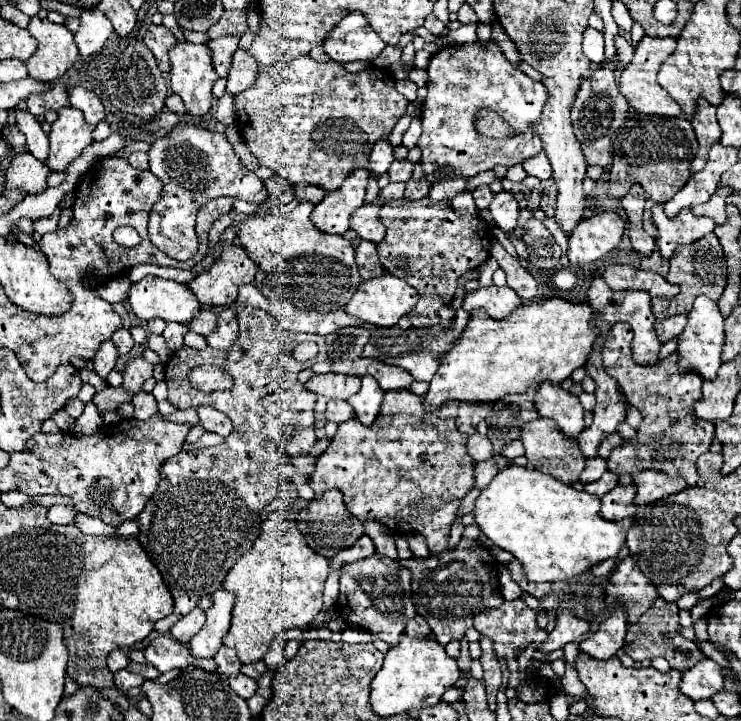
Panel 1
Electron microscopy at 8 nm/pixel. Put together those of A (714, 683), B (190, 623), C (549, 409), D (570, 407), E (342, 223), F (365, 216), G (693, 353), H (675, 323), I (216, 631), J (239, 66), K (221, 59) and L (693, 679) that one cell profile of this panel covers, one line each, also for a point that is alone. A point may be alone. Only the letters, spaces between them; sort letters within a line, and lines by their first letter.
A L
B
C D
E
F
G
H
I
J
K

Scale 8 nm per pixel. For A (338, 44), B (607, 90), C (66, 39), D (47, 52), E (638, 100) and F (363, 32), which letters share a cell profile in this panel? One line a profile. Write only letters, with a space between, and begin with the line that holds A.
A F
B
C D
E

